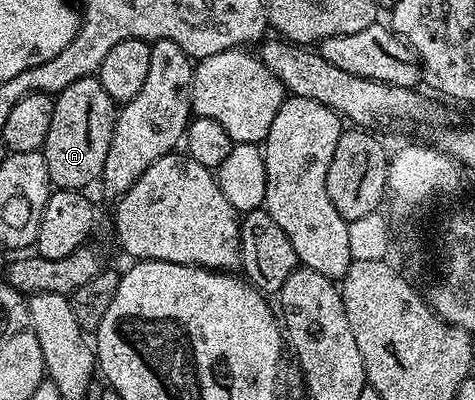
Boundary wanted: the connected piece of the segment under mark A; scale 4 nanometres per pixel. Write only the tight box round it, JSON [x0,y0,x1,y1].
[41,75,116,191]

